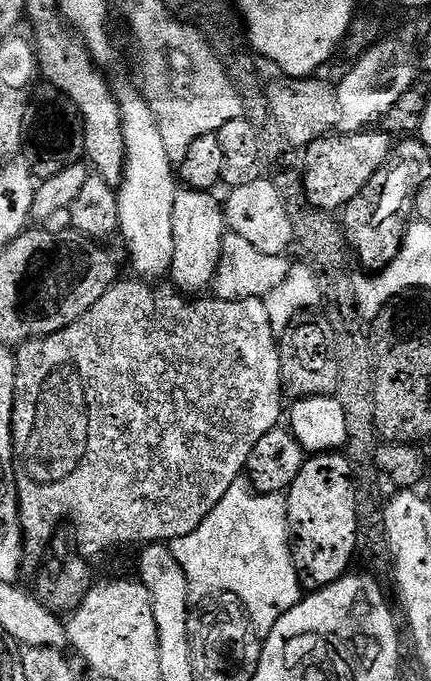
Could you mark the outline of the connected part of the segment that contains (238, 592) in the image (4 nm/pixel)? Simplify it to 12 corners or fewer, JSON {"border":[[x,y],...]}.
{"border":[[234,486],[174,555],[263,640],[302,598],[287,502]]}

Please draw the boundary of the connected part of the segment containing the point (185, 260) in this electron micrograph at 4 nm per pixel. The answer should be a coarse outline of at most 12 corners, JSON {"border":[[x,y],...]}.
{"border":[[212,192],[174,198],[170,280],[211,289],[226,225]]}

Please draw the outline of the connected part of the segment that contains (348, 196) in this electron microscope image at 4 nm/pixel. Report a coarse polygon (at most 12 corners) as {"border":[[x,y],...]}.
{"border":[[377,130],[318,138],[305,151],[313,209],[358,196],[394,147]]}

